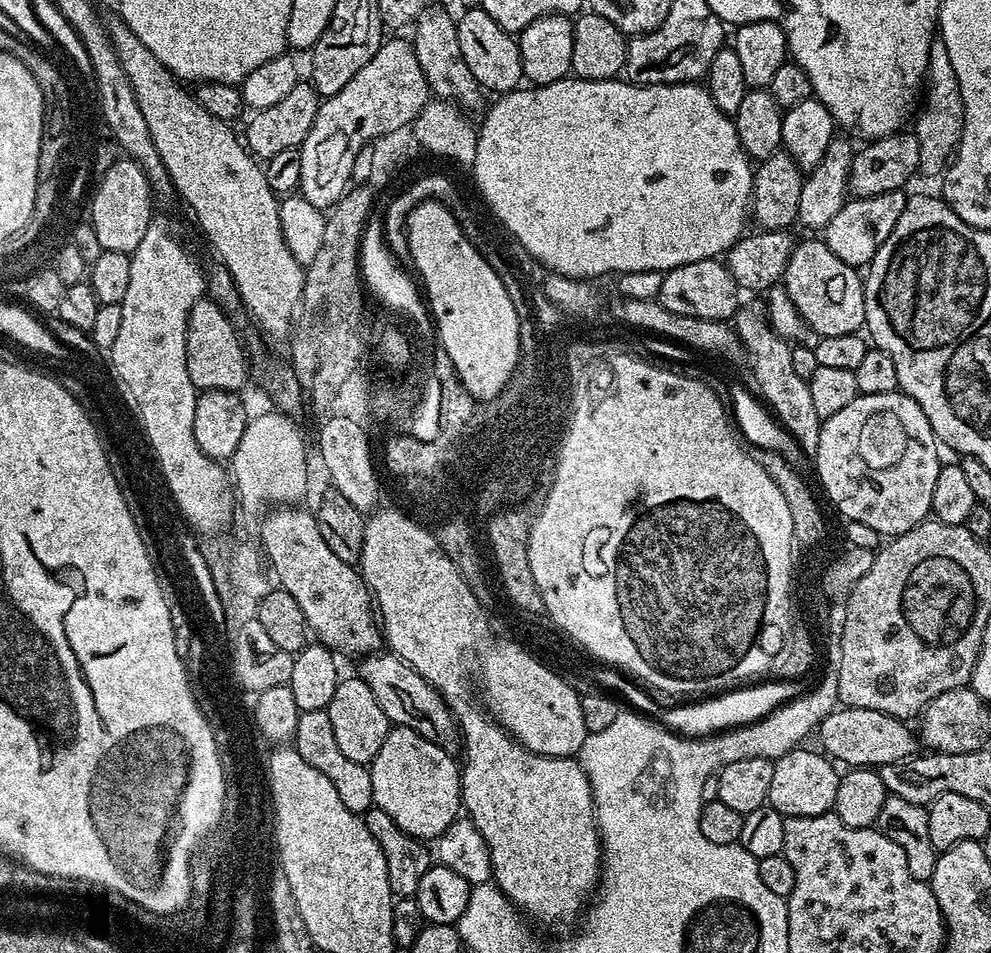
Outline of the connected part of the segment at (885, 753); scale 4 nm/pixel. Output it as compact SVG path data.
M851 706L837 707L820 724L818 737L819 747L833 761L852 768L870 768L878 770L884 764L898 764L917 755L918 736L915 731L908 729L909 725L897 716L882 714L869 708L854 708Z

